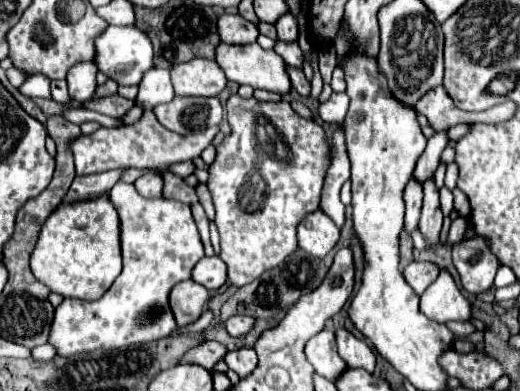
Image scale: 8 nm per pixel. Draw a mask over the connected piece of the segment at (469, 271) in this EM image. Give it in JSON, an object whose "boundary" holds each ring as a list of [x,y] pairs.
{"boundary":[[[483,235],[463,237],[459,243],[455,243],[453,263],[459,271],[465,291],[479,295],[493,287],[493,279],[499,269],[499,259],[491,251]]]}

